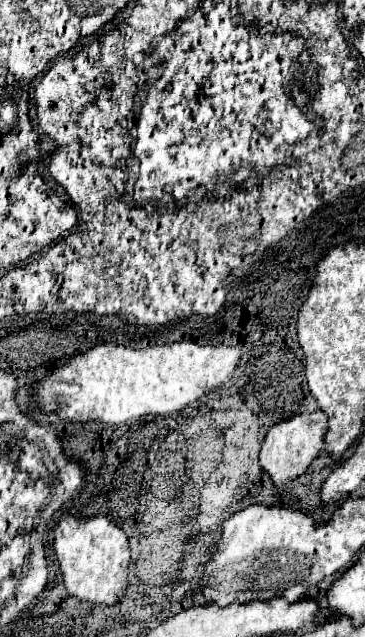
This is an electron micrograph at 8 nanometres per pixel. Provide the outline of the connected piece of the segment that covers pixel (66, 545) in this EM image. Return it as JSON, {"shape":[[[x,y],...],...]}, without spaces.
{"shape":[[[68,516],[68,520],[62,520],[54,538],[54,552],[60,562],[64,586],[78,600],[114,606],[130,586],[130,542],[126,540],[124,530],[112,524],[106,516],[96,516],[92,520]]]}

